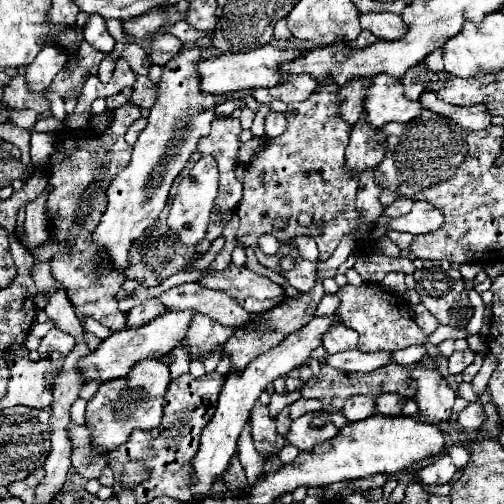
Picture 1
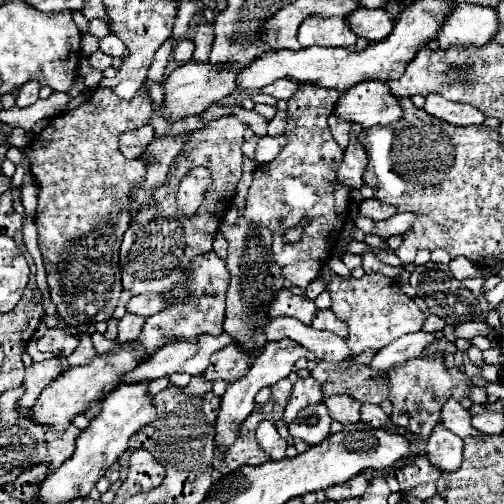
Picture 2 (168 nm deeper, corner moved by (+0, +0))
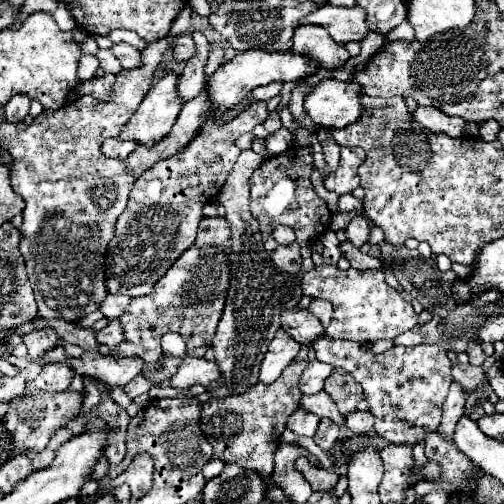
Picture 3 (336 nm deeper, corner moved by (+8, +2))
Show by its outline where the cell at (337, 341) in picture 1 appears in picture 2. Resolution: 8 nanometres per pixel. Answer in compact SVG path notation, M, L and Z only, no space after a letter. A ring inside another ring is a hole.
M324 309L324 311L316 311L314 315L314 321L312 321L312 327L316 329L328 329L340 337L346 339L346 331L348 331L348 325L344 321L340 321L332 309Z

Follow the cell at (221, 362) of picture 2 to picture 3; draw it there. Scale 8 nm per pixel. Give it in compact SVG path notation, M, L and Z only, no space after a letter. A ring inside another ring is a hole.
M186 357L178 369L178 373L172 377L172 387L176 389L186 389L192 385L204 385L206 389L216 389L224 385L224 377L220 375L218 363L208 361L204 357Z

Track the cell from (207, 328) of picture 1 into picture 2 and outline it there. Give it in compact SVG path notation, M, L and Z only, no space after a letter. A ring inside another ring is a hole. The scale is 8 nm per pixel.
M224 333L220 337L200 335L200 341L196 343L186 341L168 343L168 347L162 347L162 351L156 351L156 355L138 363L132 371L124 373L120 377L120 383L154 381L158 377L168 377L172 373L200 375L208 367L210 355L230 343L232 339L228 339L228 335Z

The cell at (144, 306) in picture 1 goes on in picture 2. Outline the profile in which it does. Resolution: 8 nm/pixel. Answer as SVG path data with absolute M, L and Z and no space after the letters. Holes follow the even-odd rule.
M124 315L118 323L118 337L116 341L118 343L128 343L128 341L134 341L136 335L140 335L140 327L144 325L144 319L140 319L138 315Z

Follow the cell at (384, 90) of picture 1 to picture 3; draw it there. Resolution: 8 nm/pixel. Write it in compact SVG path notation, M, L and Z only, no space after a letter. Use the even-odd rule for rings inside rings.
M324 79L304 97L304 109L316 125L340 129L358 121L364 113L360 95L360 85L352 81Z

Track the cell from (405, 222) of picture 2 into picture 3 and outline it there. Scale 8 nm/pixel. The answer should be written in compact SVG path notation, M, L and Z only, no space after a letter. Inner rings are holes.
M360 215L360 217L354 217L348 227L346 227L346 233L348 233L348 241L356 247L362 247L364 243L368 243L368 237L370 237L370 231L372 231L372 223L368 217Z

